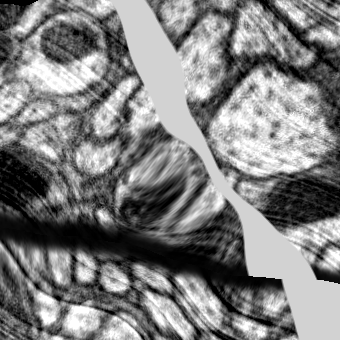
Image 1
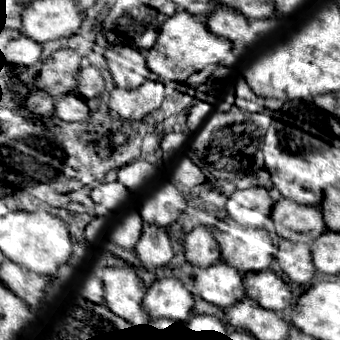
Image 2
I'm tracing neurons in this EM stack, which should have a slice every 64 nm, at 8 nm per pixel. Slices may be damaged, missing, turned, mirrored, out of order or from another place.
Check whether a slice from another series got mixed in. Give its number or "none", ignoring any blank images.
none

